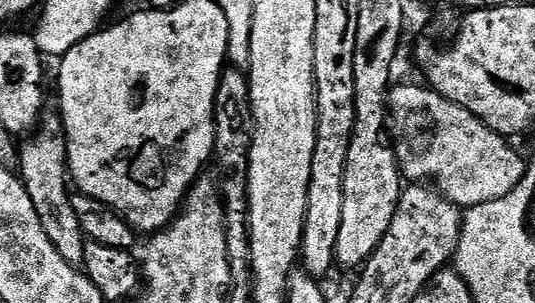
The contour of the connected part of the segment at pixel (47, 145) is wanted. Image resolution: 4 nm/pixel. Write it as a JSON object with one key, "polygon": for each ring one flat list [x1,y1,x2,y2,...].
{"polygon":[[45,112,40,130,27,141,30,142,20,149,21,183,28,191,28,199,32,199,32,207,36,207,36,215,40,215,40,225,44,227,48,239,52,239,56,251,60,251,60,255,69,265,81,266,88,238,82,232,80,219,74,210,72,185,68,180,66,163,66,134,62,127,61,112]]}

